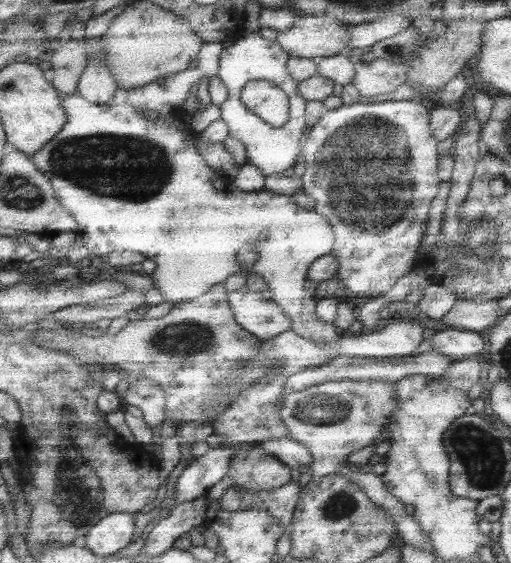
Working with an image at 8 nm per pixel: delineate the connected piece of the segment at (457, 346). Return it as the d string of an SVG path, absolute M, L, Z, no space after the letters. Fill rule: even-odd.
M457 329L438 332L430 338L434 352L450 360L462 361L486 351L486 340L480 334Z

